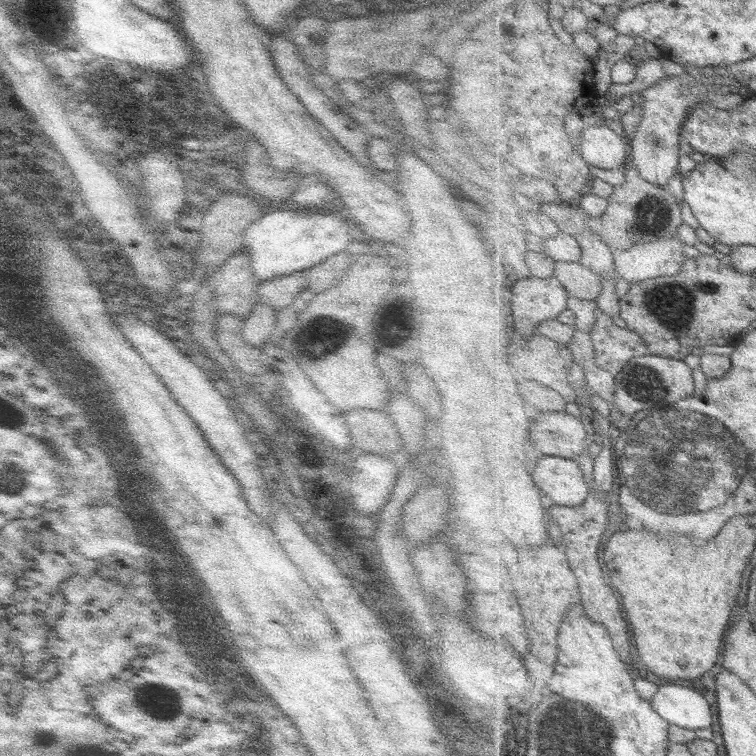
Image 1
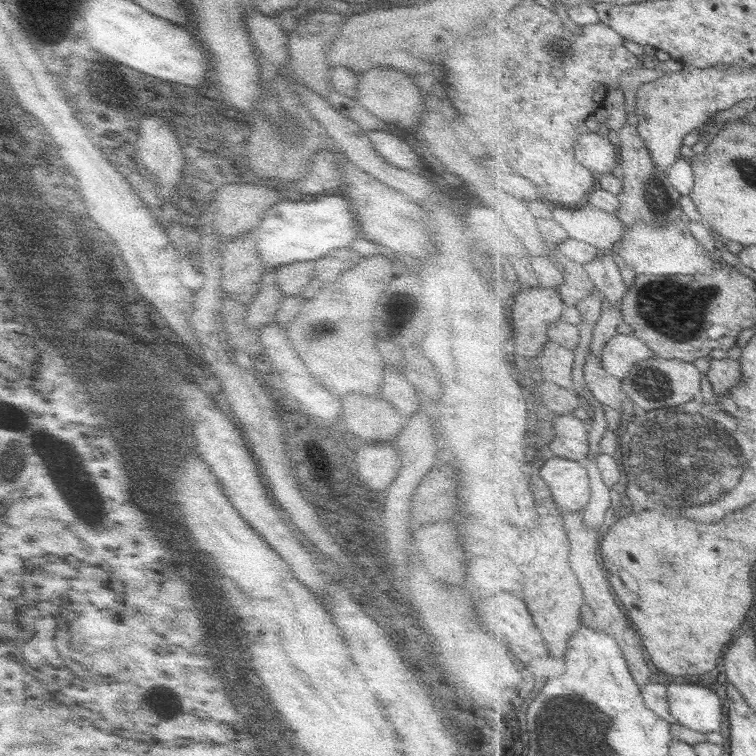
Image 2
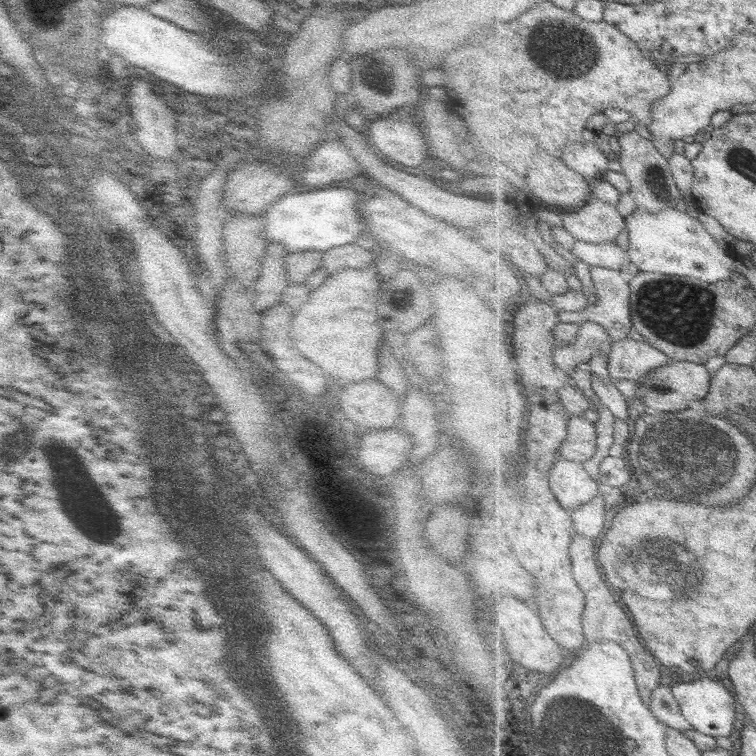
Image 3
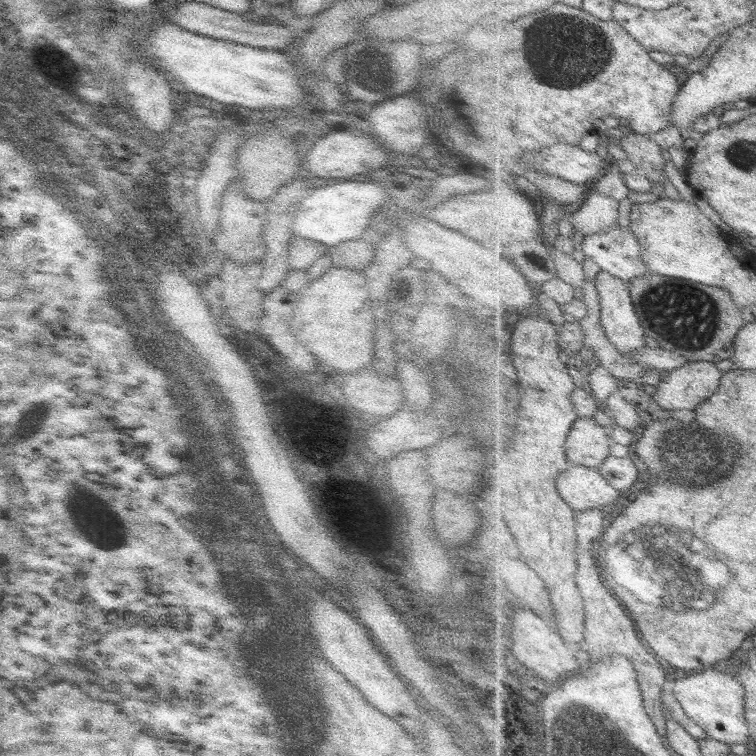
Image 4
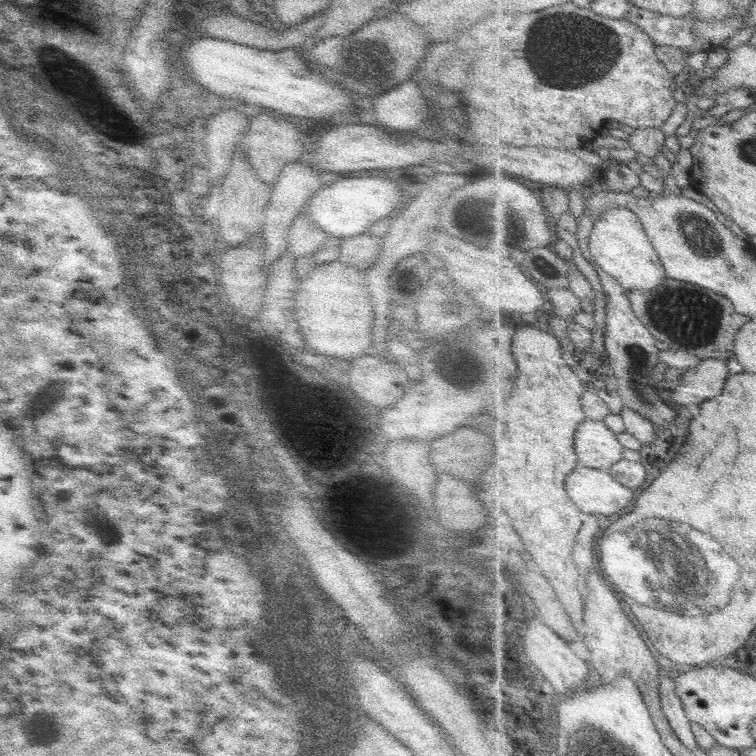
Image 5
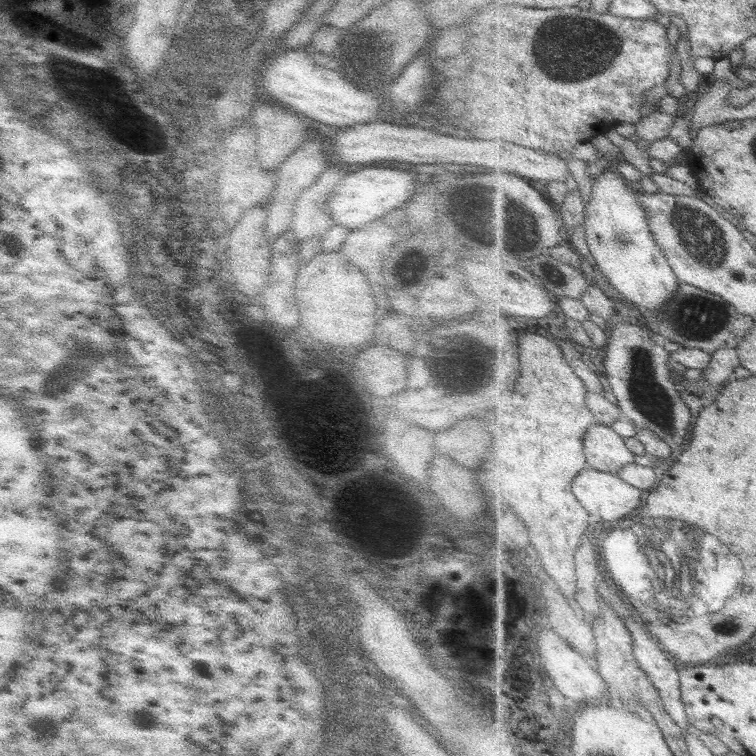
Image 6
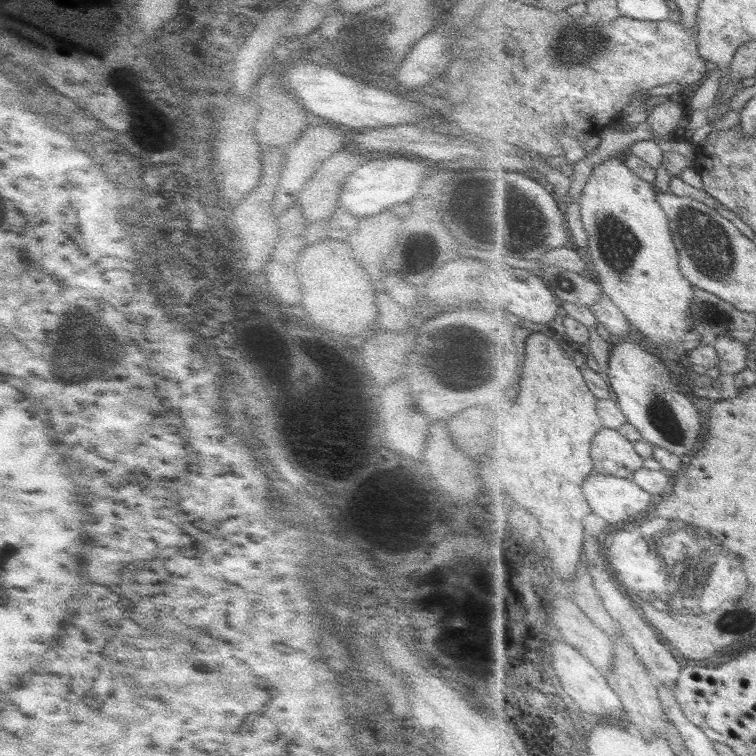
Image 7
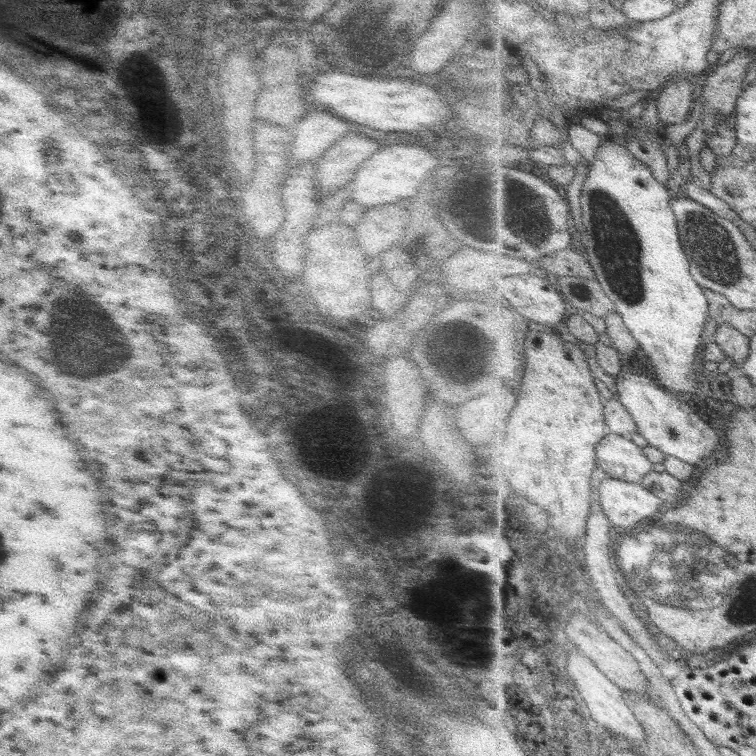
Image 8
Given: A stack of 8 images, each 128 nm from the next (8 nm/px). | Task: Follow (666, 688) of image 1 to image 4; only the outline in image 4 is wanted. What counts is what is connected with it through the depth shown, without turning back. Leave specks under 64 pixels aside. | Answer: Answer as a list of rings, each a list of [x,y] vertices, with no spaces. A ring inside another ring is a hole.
[[[709,668],[703,672],[685,673],[689,678],[675,682],[675,698],[683,710],[712,739],[725,744],[746,744],[750,736],[750,726],[746,717],[746,690],[735,674]]]

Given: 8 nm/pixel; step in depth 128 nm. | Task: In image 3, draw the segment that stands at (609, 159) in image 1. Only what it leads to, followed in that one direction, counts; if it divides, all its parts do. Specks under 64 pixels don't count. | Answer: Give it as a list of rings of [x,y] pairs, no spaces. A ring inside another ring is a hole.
[[[593,140],[576,141],[563,148],[561,159],[577,174],[589,180],[602,177],[609,171],[609,158]]]

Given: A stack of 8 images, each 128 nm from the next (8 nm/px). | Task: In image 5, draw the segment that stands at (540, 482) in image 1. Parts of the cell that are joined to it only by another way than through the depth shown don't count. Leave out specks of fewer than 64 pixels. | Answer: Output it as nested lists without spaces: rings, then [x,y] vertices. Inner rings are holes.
[[[582,463],[579,464],[579,470],[575,470],[575,474],[571,474],[571,478],[567,478],[567,494],[571,494],[571,500],[587,514],[601,514],[601,519],[617,518],[630,510],[637,498],[638,492],[630,487],[623,486],[618,479],[613,478],[607,472],[601,470],[593,470],[587,468]]]

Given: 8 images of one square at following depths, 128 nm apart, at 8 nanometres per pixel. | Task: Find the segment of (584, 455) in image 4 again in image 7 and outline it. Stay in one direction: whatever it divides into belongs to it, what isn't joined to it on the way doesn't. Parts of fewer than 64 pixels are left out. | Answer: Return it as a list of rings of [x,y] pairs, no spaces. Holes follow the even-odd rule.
[[[603,427],[591,445],[595,470],[601,474],[615,474],[628,478],[643,468],[643,456],[635,450],[634,442],[621,436],[617,430]]]

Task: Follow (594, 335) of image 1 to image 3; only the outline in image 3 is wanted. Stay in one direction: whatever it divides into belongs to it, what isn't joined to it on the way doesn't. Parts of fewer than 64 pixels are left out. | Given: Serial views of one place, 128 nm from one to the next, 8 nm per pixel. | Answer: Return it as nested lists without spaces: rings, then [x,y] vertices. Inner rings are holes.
[[[631,338],[621,341],[613,340],[608,360],[613,382],[641,379],[649,371],[673,362],[673,358],[669,358],[667,354],[657,350],[645,340]]]

